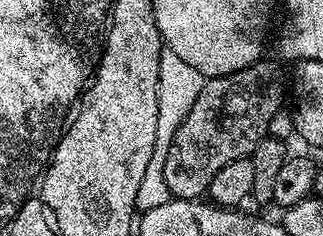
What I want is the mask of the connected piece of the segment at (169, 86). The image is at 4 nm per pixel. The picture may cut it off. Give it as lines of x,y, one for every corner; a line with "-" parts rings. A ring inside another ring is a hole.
164,48
160,51
160,83
156,89
158,96
158,124
156,125
156,139
154,140
154,152
150,164
146,164
146,176
142,176
142,184
138,184
138,196
136,197
137,211
143,212
150,208
158,208
158,204
166,204
170,200
166,188
166,176
164,175
164,157
170,152
170,140
174,132
178,132
178,124
186,120
186,112
198,100
198,92
202,92
205,77
199,74
182,56
178,56
172,50

